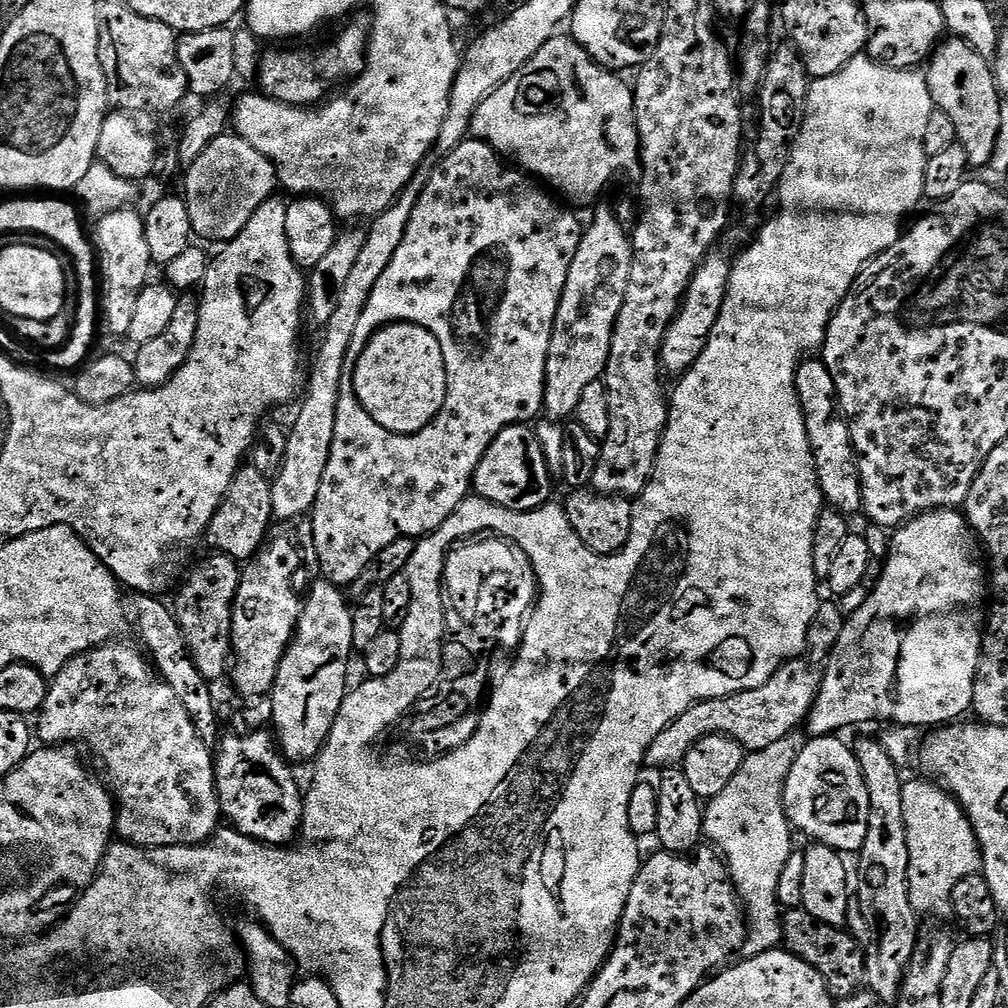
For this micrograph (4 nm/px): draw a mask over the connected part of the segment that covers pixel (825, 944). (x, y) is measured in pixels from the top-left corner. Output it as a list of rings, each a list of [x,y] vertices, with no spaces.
[[[803,907],[785,911],[782,916],[783,947],[802,958],[828,983],[828,990],[836,998],[855,996],[866,984],[866,955],[860,944],[844,928],[826,926],[814,919]]]

